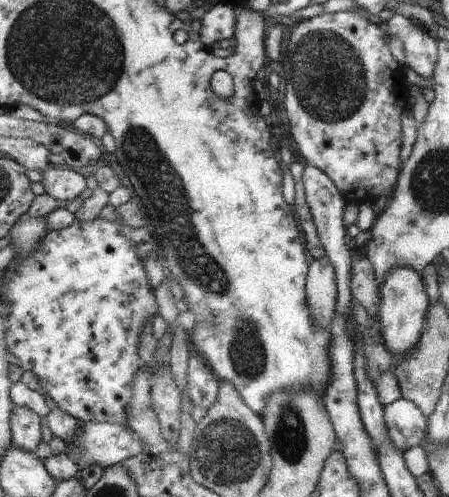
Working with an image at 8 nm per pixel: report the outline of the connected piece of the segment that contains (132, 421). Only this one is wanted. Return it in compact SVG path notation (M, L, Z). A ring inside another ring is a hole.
M147 368L137 373L135 399L131 401L127 413L129 425L143 439L145 451L149 455L159 455L159 453L171 452L171 449L175 450L176 445L167 443L161 435L159 420L155 410L151 409L151 383L151 374Z

